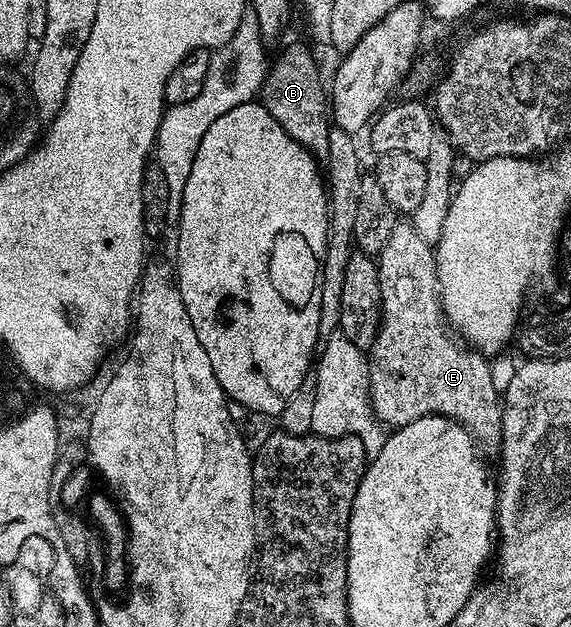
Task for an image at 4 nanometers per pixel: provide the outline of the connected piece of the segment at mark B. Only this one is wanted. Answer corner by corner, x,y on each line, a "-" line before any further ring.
291,44
279,57
275,60
275,65
268,67
266,69
265,75
263,77
263,86
261,89
261,103
263,109
268,112
270,116
274,118
275,121
281,126
281,130
285,130
285,134
289,134
289,138
293,138
296,142
300,144
303,148
307,149
312,156
316,158
326,157
327,151
329,150
329,130
333,127
332,121
329,119
329,92
325,87
325,80
323,84
323,76
319,73
319,64
315,61
315,56
306,48
303,44

